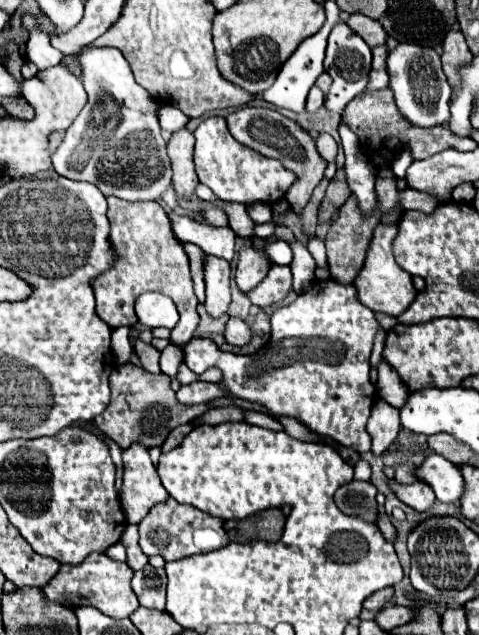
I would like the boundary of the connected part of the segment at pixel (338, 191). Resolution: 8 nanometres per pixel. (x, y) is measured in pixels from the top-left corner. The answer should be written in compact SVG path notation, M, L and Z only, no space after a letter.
M338 170L326 190L326 196L324 196L320 208L318 208L318 222L320 224L330 222L332 216L336 214L336 210L348 200L348 196L350 196L350 190L346 184L346 174L344 174L344 170Z

